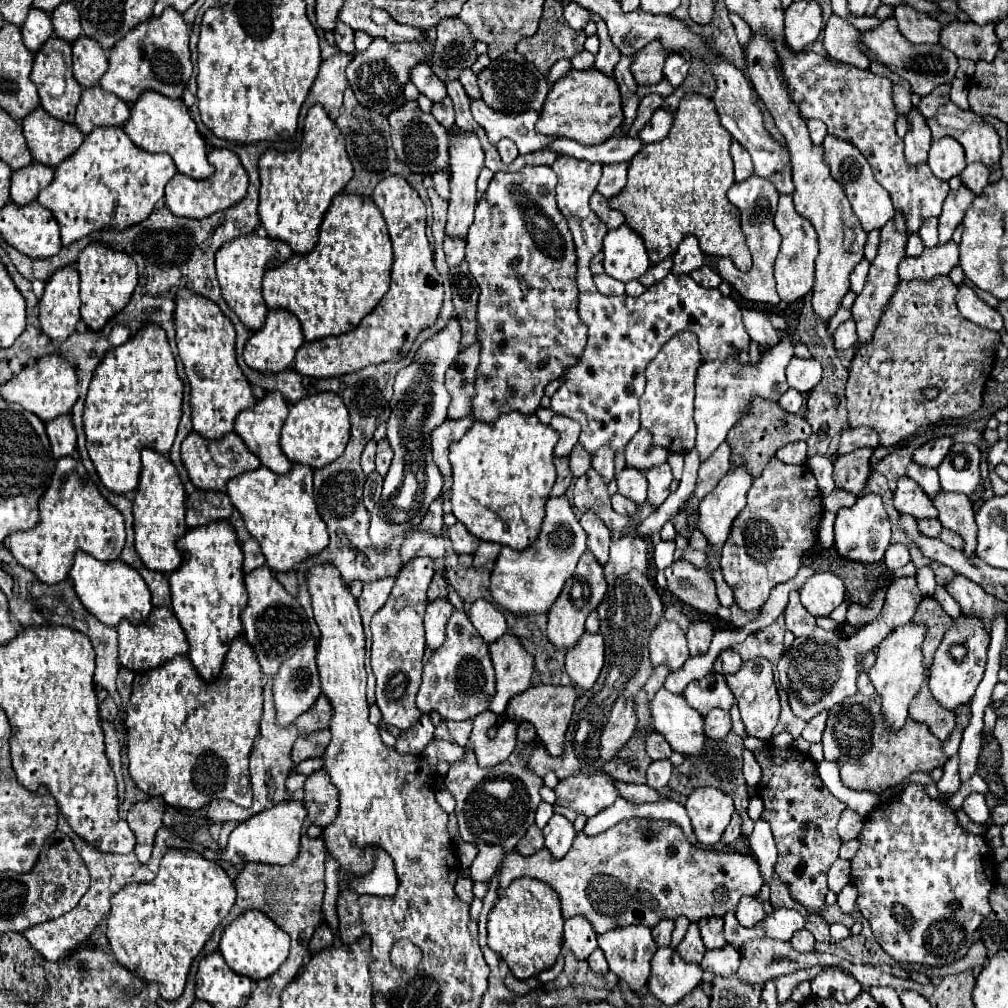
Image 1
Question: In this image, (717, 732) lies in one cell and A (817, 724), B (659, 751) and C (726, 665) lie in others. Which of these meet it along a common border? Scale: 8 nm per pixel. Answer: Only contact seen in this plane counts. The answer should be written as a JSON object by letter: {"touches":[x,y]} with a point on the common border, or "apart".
{"A":"apart","B":"apart","C":"apart"}

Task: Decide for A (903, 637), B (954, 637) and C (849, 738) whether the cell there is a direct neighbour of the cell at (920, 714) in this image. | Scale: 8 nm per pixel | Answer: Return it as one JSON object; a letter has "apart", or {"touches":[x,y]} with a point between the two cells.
{"A":{"touches":[914,697]},"B":{"touches":[936,699]},"C":{"touches":[928,728]}}

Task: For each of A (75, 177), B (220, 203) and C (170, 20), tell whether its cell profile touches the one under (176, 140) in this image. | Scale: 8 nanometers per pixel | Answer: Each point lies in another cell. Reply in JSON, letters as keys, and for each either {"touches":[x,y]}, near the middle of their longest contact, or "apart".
{"A":{"touches":[150,151]},"B":{"touches":[204,178]},"C":{"touches":[158,93]}}

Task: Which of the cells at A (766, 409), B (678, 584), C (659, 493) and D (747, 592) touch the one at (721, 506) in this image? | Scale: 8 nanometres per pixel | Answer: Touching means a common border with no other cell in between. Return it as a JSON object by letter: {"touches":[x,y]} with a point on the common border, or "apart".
{"A":{"touches":[745,468]},"B":{"touches":[715,590]},"C":"apart","D":{"touches":[726,541]}}

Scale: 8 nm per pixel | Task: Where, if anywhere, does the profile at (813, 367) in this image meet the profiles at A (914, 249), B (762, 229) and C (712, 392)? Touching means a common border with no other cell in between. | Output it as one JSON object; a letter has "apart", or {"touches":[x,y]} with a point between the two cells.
{"A":"apart","B":"apart","C":{"touches":[785,372]}}

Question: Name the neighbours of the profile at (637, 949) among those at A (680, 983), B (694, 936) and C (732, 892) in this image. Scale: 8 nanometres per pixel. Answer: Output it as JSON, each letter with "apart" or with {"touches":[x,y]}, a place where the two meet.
{"A":{"touches":[650,966]},"B":"apart","C":{"touches":[626,925]}}

